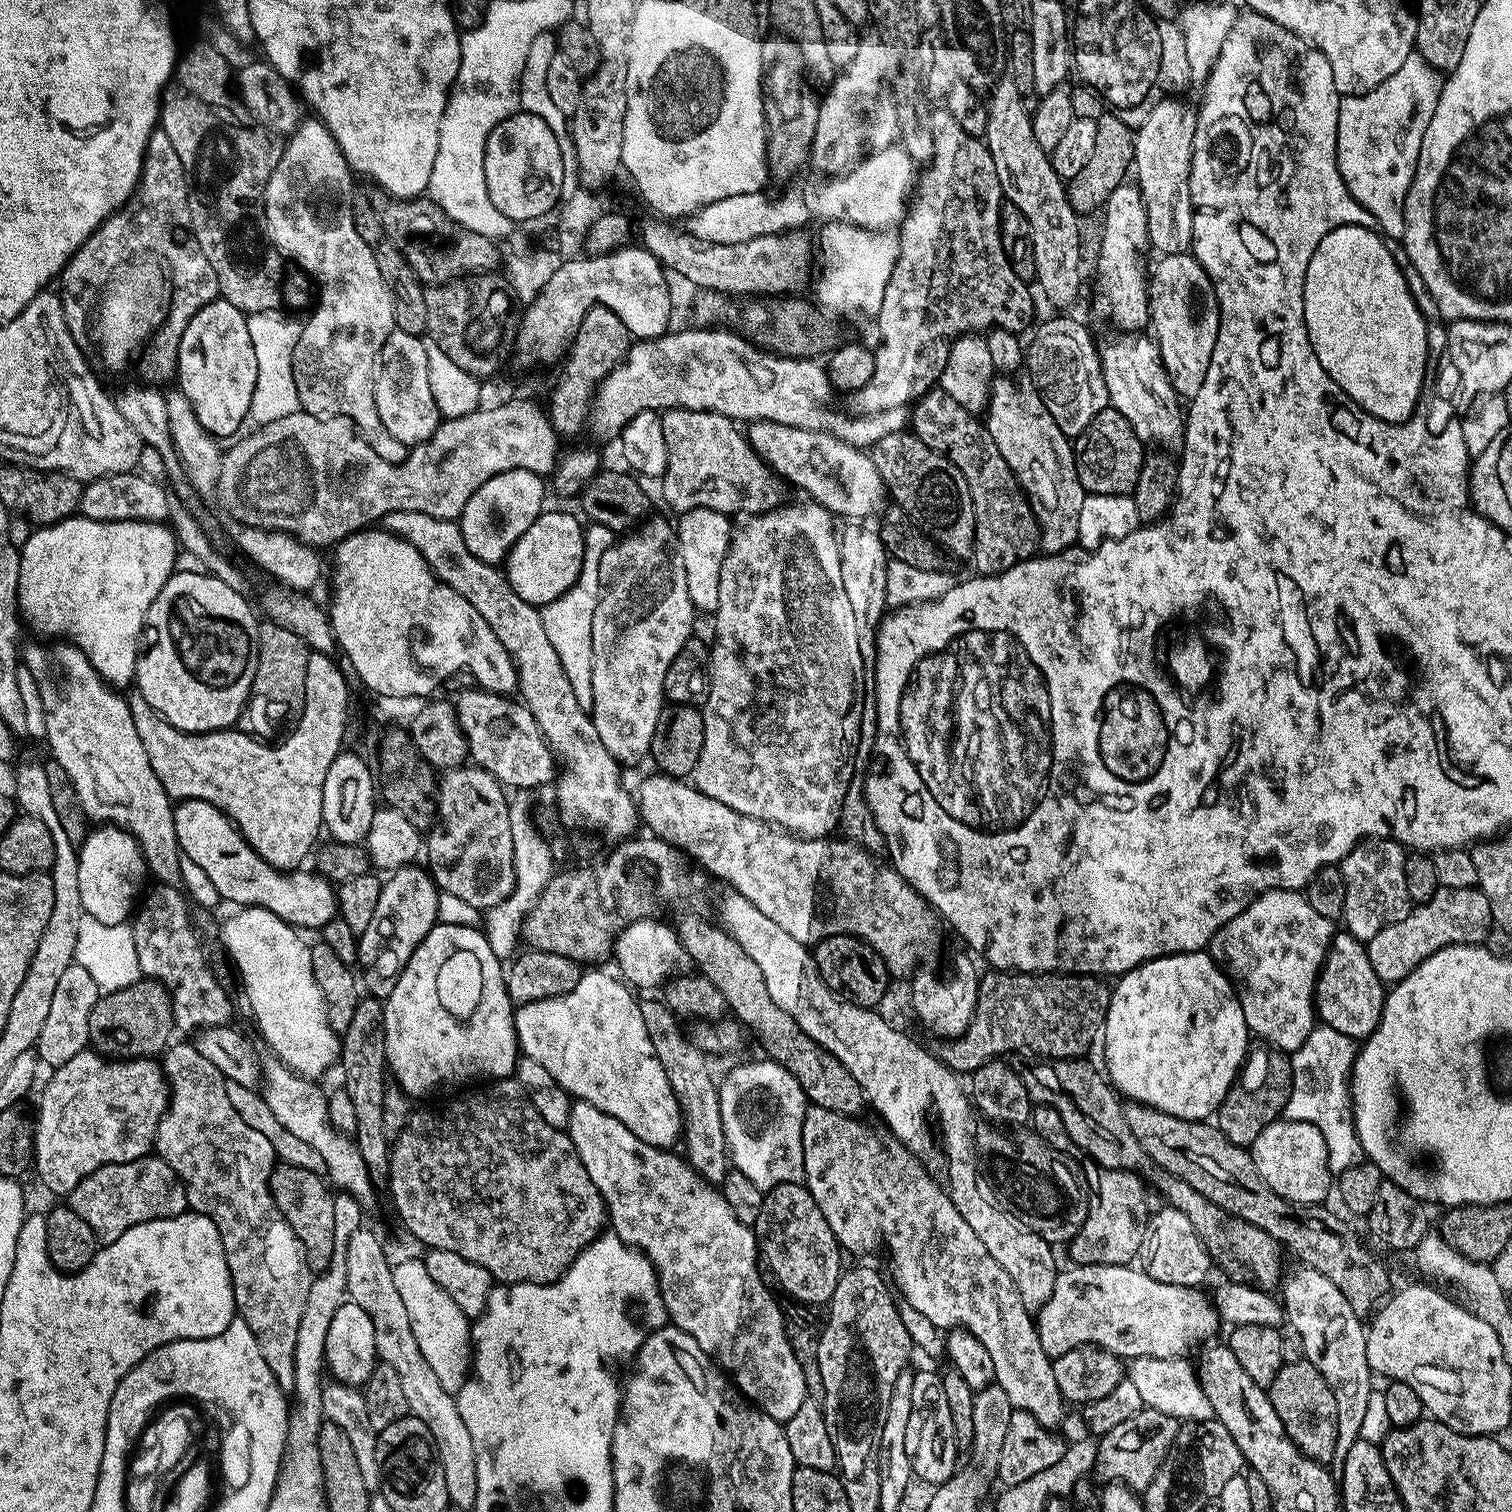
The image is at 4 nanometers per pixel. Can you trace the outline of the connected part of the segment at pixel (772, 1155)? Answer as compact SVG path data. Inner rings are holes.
M767 1058L752 1060L732 1068L718 1084L722 1130L726 1134L731 1163L754 1186L771 1190L779 1184L798 1184L804 1179L804 1151L802 1150L802 1122L810 1105L804 1088L778 1062ZM772 1104L772 1120L765 1126L759 1120L764 1114L761 1106Z

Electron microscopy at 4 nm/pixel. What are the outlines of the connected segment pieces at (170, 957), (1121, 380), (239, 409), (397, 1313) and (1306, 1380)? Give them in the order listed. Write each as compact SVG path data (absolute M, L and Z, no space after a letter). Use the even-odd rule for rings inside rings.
M157 883L135 913L130 931L133 934L138 966L147 979L156 980L168 991L172 1001L172 1024L184 1032L222 1028L229 1023L232 1008L222 985L216 981L195 928L190 920L185 893L172 884Z
M1148 334L1117 336L1117 340L1099 345L1109 405L1134 426L1134 434L1138 434L1145 446L1155 446L1160 450L1183 449L1186 412L1180 409L1181 397L1177 396L1172 379L1164 369L1155 339Z
M223 298L202 306L202 310L190 318L190 326L186 326L182 333L176 380L179 392L188 399L190 406L194 406L198 422L202 422L211 436L235 437L241 431L239 428L244 420L246 424L249 419L250 402L258 382L258 358L254 358L254 342L250 342L246 313Z
M361 1226L351 1235L346 1249L346 1265L347 1299L362 1306L370 1322L374 1322L377 1357L397 1372L409 1413L426 1422L426 1427L430 1429L436 1448L440 1451L442 1474L446 1477L446 1494L451 1507L471 1510L478 1494L474 1442L466 1430L466 1422L462 1422L462 1414L458 1414L455 1395L442 1387L442 1382L438 1382L438 1374L434 1374L430 1362L426 1362L422 1350L418 1350L418 1338L414 1338L410 1314L406 1314L406 1305L394 1287L393 1265L388 1264L388 1256L379 1238L368 1226Z
M1304 1358L1285 1362L1278 1370L1274 1382L1266 1390L1282 1426L1298 1451L1325 1466L1334 1458L1335 1435L1338 1434L1338 1415L1334 1396L1326 1379Z

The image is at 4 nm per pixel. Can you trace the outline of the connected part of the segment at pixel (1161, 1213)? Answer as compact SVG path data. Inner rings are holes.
M1160 1206L1148 1217L1146 1234L1140 1247L1143 1271L1163 1284L1170 1286L1186 1286L1196 1288L1208 1276L1208 1271L1214 1268L1214 1261L1209 1256L1202 1238L1198 1238L1198 1230L1190 1223L1190 1218L1182 1214L1182 1210Z

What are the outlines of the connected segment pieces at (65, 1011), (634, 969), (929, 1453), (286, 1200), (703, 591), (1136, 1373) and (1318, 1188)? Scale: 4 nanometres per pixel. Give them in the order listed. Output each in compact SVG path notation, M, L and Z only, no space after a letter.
M75 962L66 968L65 973L58 978L57 987L50 1000L49 1015L42 1026L39 1042L35 1047L39 1061L43 1065L48 1064L50 1068L60 1067L87 1049L90 1042L90 1011L99 997L97 984L86 969Z
M649 918L635 921L627 925L616 936L612 945L611 955L614 957L624 973L624 979L633 989L656 988L672 979L687 973L693 967L690 954L682 946L677 938L675 929L670 925L663 924L659 918Z
M939 1371L915 1373L910 1423L906 1425L906 1454L910 1454L913 1477L917 1481L925 1480L931 1486L945 1484L958 1470L956 1431L950 1418L950 1405L946 1403L946 1390L942 1390L940 1378Z
M283 1162L277 1163L268 1179L268 1188L272 1191L278 1210L286 1218L290 1230L298 1234L298 1242L302 1242L306 1262L316 1274L326 1271L331 1255L334 1254L334 1196L332 1192L328 1193L327 1187L329 1185L324 1176L302 1170L302 1166Z
M691 509L679 513L675 521L676 543L686 570L686 582L690 590L692 604L701 613L715 613L718 606L718 582L722 562L728 553L728 547L734 535L734 524L727 515L710 509Z
M1134 1356L1126 1368L1126 1380L1127 1383L1132 1383L1131 1391L1139 1398L1145 1409L1153 1408L1169 1421L1191 1422L1213 1419L1210 1398L1206 1398L1204 1387L1200 1385L1197 1369L1193 1365L1191 1368L1188 1362L1184 1358Z
M1275 1120L1254 1138L1250 1151L1254 1166L1258 1166L1258 1174L1262 1174L1262 1182L1291 1204L1320 1206L1325 1203L1328 1191L1333 1191L1334 1175L1327 1164L1326 1138L1322 1136L1322 1130L1310 1122Z

